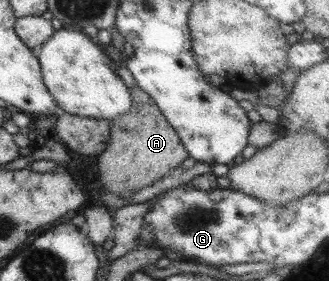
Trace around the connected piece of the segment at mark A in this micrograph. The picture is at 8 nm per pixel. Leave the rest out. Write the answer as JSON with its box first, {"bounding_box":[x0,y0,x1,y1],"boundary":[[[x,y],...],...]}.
{"bounding_box":[94,86,189,197],"boundary":[[[138,86],[130,87],[130,94],[133,100],[132,108],[111,121],[112,129],[109,134],[108,146],[95,156],[98,172],[96,172],[94,186],[106,194],[114,194],[118,197],[128,197],[140,189],[154,185],[156,181],[170,175],[175,168],[181,166],[189,158],[188,151],[182,144],[178,133],[160,112],[156,102]]]}

